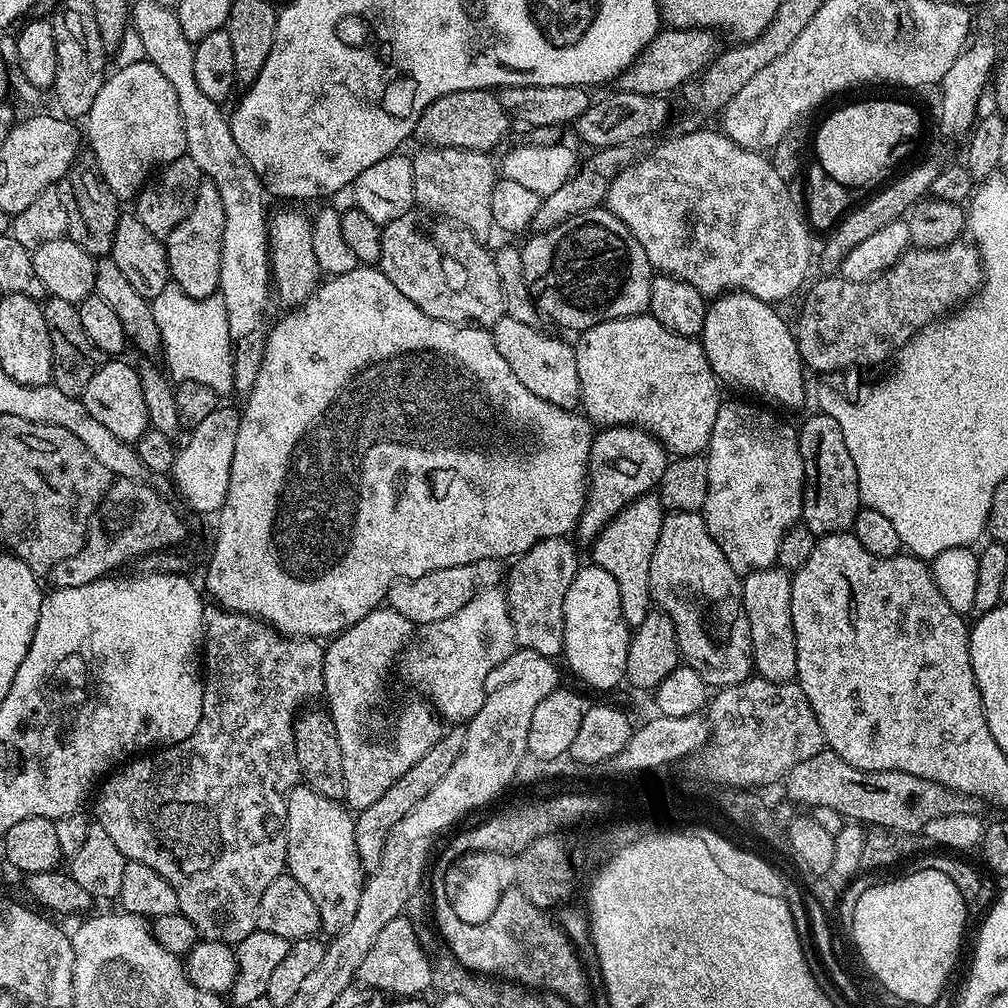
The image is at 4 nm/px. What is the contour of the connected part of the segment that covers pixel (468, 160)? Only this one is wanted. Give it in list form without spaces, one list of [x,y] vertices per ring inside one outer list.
[[[428,146],[423,150],[425,152],[412,156],[415,203],[437,217],[469,228],[477,238],[484,238],[494,228],[490,214],[490,194],[494,194],[498,168],[492,165],[493,157],[486,152],[461,148]]]

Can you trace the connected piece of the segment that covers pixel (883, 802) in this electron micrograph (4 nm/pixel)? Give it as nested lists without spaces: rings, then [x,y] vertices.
[[[831,750],[814,754],[814,758],[806,758],[806,762],[798,762],[798,766],[788,773],[787,784],[787,799],[797,805],[808,804],[809,809],[827,806],[830,810],[838,810],[845,821],[888,828],[892,832],[923,833],[926,822],[934,822],[934,818],[950,814],[975,816],[982,808],[977,797],[952,792],[938,782],[914,774],[858,770],[858,766],[850,766],[850,762]]]

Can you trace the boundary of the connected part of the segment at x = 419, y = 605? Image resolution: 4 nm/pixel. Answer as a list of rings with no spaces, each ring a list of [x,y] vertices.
[[[479,560],[466,566],[450,566],[446,570],[434,570],[430,574],[422,574],[422,578],[396,580],[388,591],[387,607],[393,608],[402,618],[406,618],[414,626],[423,626],[430,622],[438,622],[442,618],[450,618],[450,614],[458,614],[470,598],[478,598],[482,590],[497,587],[505,579],[506,568],[499,560]]]

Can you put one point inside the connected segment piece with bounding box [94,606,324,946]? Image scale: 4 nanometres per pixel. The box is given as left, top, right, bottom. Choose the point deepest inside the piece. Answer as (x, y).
(209, 813)

